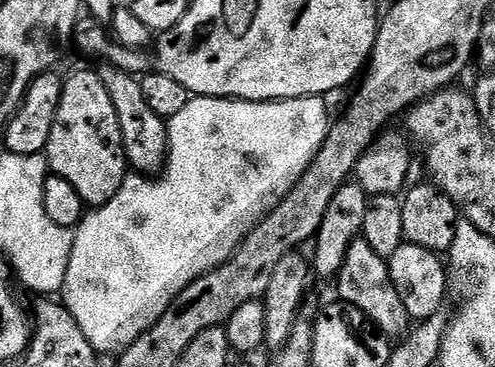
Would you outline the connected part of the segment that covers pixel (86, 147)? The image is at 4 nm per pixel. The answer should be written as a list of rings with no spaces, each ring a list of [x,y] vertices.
[[[97,71],[74,72],[65,77],[60,106],[52,122],[52,134],[48,134],[44,155],[47,169],[71,184],[91,209],[112,202],[116,190],[120,190],[126,181],[128,165],[124,138],[120,134],[120,118],[116,118],[112,94],[108,94]]]

